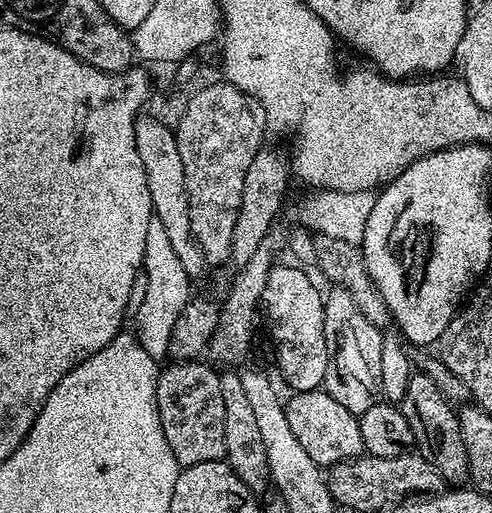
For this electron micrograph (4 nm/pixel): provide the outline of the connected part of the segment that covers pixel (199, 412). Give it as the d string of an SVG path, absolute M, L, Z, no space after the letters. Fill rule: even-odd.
M171 362L168 364L170 366L161 370L156 381L156 400L163 432L166 433L171 452L183 468L206 461L223 460L225 455L225 398L222 397L221 374L202 362Z

